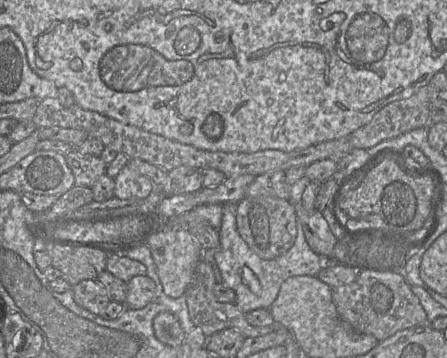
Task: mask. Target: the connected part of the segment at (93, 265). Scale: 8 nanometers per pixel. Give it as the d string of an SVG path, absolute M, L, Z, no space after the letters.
M62 242L43 244L52 257L52 264L59 269L62 277L69 282L71 286L78 284L83 280L96 279L98 275L106 269L107 259L111 251L100 247L90 245L74 245Z

